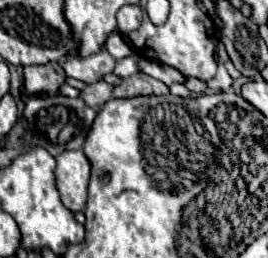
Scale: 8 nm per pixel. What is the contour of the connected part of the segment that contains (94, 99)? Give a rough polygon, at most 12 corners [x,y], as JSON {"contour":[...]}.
{"contour":[[107,82],[89,84],[81,96],[89,106],[103,106],[113,98]]}

